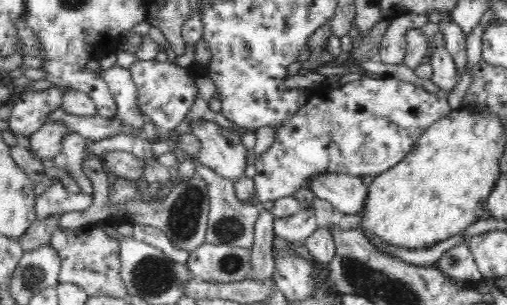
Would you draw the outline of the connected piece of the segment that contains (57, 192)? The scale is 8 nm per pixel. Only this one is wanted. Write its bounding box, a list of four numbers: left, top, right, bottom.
[35,179,96,219]

